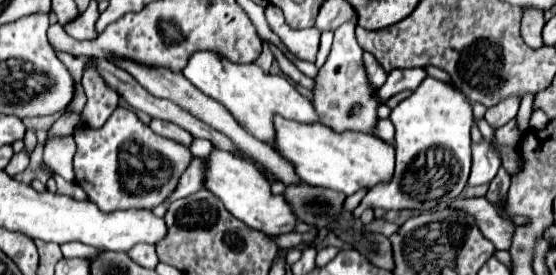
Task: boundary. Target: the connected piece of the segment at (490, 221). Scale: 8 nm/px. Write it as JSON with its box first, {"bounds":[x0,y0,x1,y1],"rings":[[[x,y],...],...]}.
{"bounds":[453,198,515,250],"rings":[[[457,198],[453,200],[453,206],[461,210],[469,210],[477,218],[477,224],[485,238],[489,238],[497,250],[509,250],[511,240],[515,234],[513,222],[505,220],[489,202],[487,198]]]}

